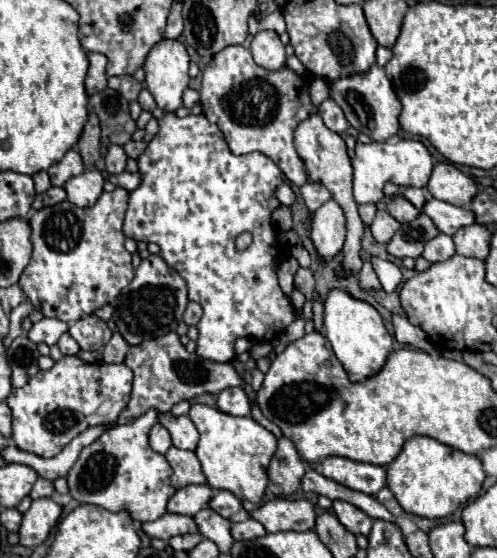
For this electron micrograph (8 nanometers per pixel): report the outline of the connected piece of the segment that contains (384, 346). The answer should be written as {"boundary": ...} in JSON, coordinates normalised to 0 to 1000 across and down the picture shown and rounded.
{"boundary":[[[666,518],[654,536],[654,604],[662,608],[678,643],[690,651],[706,683],[730,683],[755,672],[787,633],[791,615],[763,557],[738,539],[706,532],[690,518]]]}

